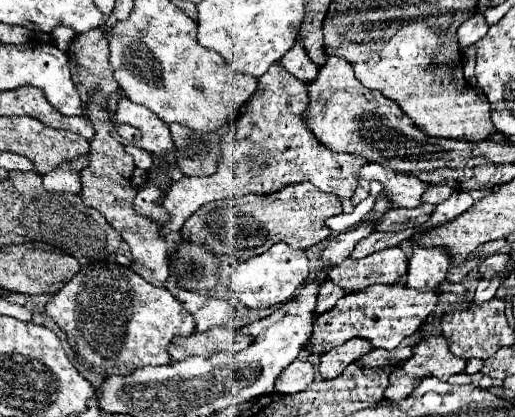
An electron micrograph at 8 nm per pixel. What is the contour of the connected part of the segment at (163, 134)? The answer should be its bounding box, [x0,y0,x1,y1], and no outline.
[115,98,173,152]

